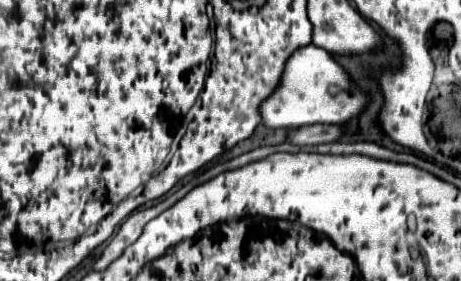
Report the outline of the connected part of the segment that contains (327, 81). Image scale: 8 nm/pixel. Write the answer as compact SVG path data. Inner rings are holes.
M307 44L295 50L283 70L277 88L267 96L261 106L261 124L267 128L297 128L307 124L343 124L355 114L359 114L367 104L367 96L349 80L345 70L333 60L333 56Z

